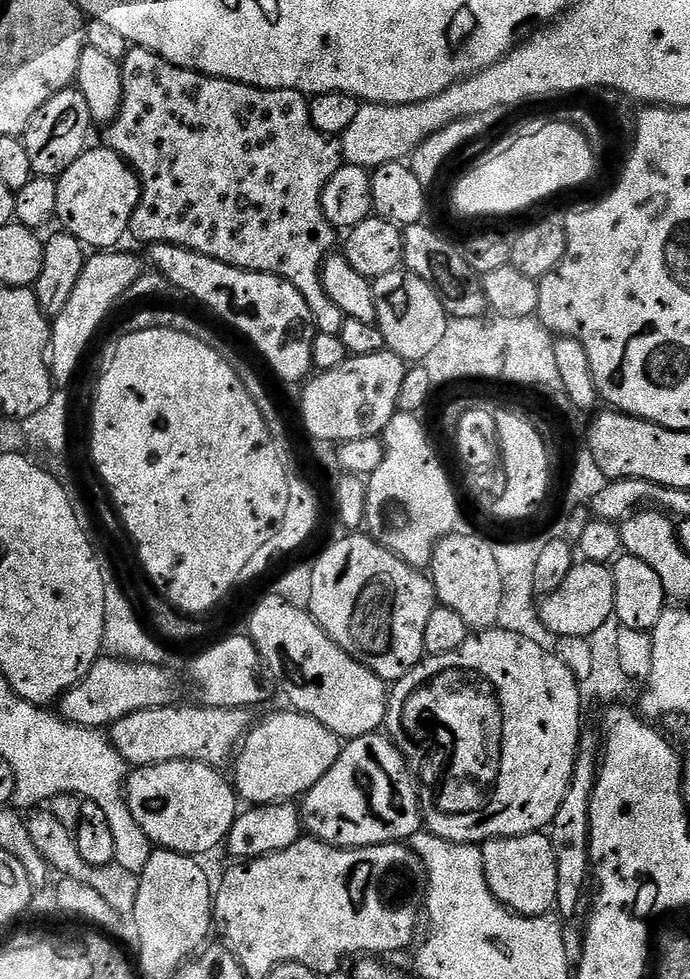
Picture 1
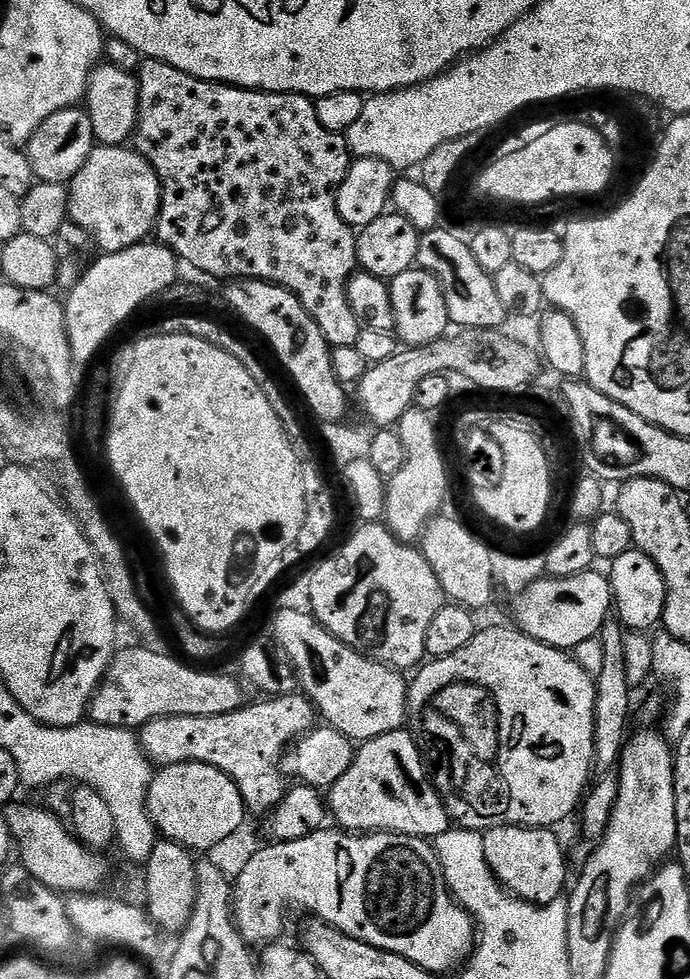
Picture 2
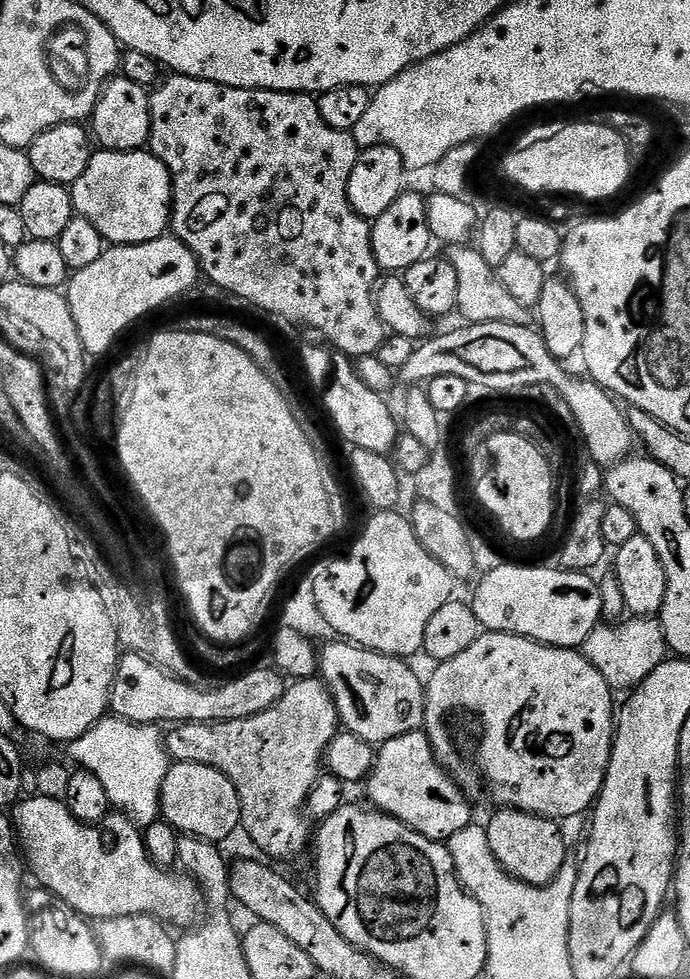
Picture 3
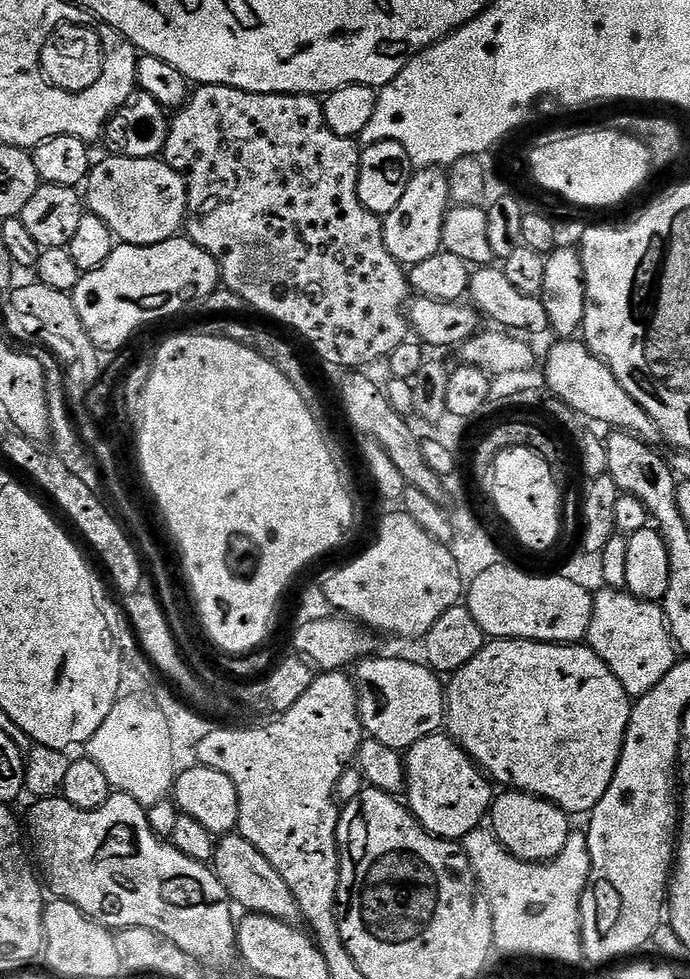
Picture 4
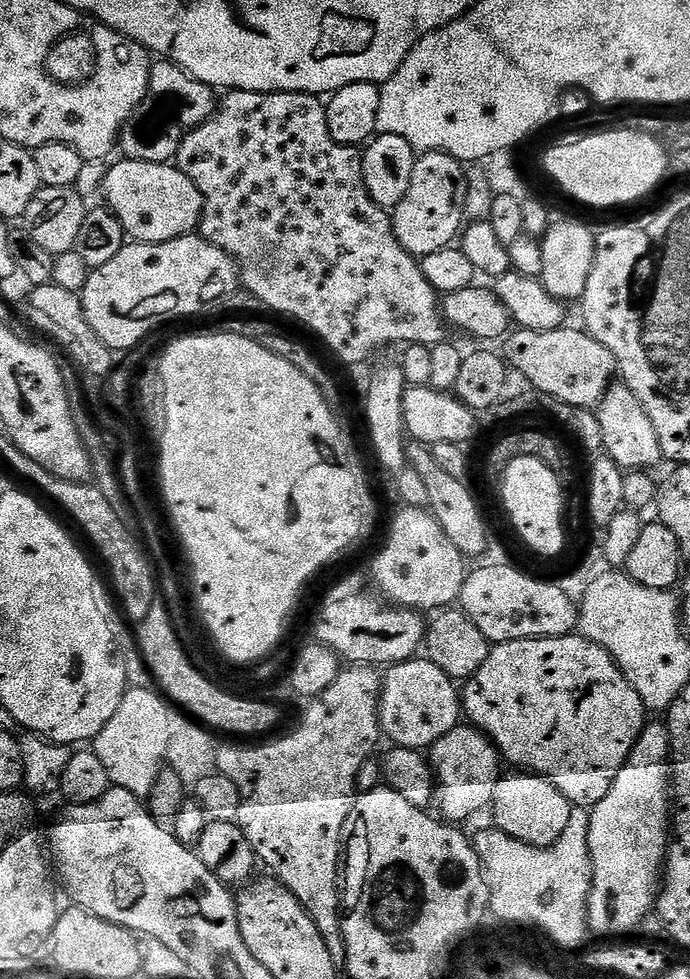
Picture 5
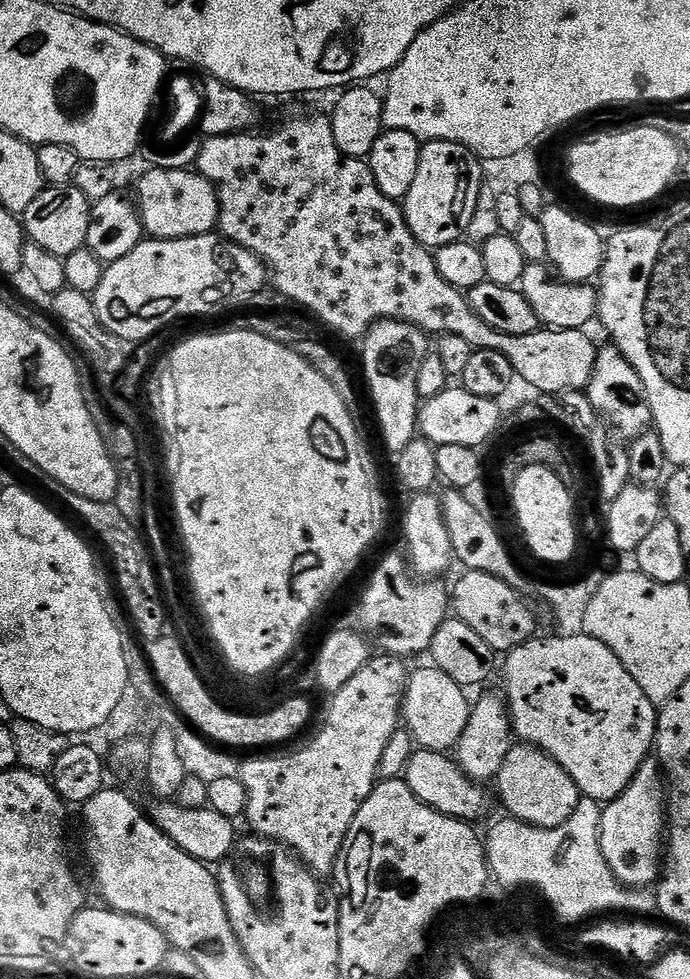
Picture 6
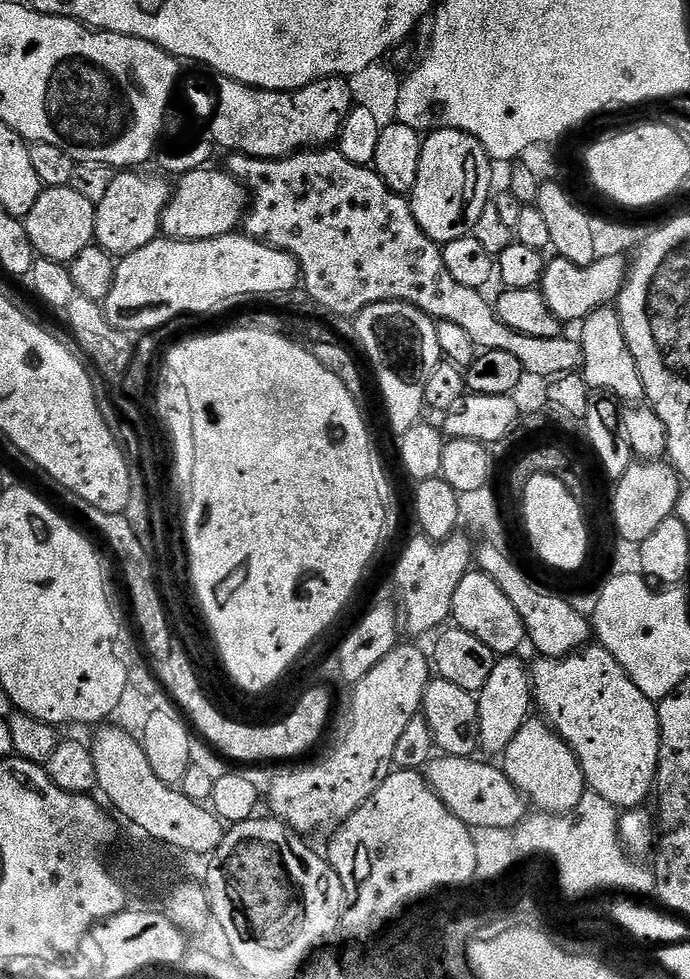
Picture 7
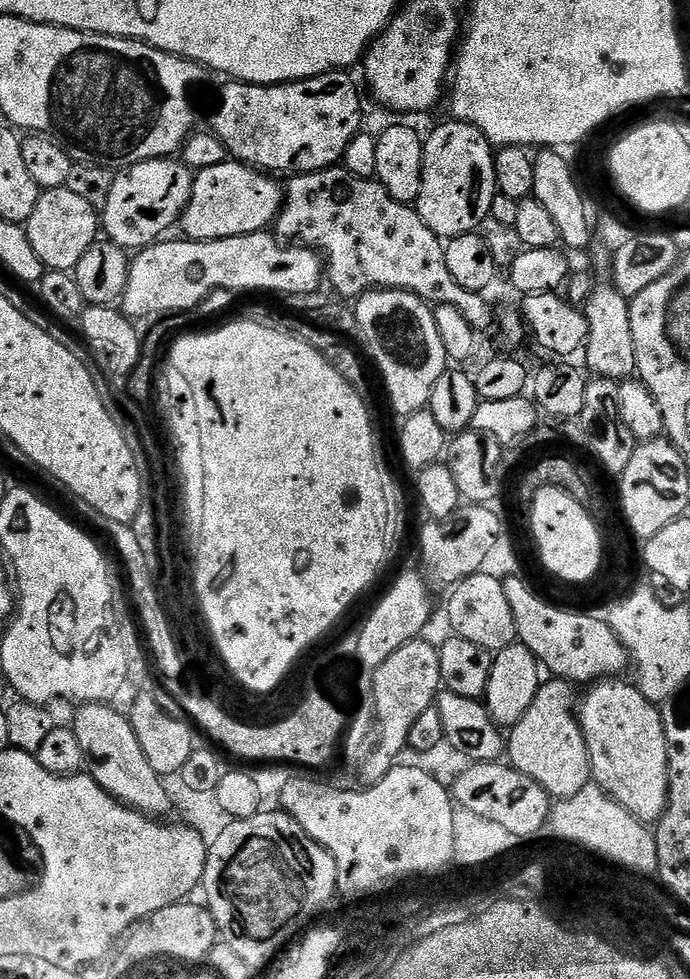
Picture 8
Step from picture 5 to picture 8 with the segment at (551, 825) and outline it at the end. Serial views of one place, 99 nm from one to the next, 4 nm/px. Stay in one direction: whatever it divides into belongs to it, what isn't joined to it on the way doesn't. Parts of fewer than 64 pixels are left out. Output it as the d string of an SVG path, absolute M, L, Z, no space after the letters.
M559 678L545 679L538 694L534 694L534 702L530 702L530 710L522 714L522 718L512 725L506 736L507 763L526 774L526 778L534 778L534 782L538 782L538 786L545 788L549 797L557 801L568 800L592 780L590 754L578 719L578 696L572 693L572 688L573 685L569 681Z

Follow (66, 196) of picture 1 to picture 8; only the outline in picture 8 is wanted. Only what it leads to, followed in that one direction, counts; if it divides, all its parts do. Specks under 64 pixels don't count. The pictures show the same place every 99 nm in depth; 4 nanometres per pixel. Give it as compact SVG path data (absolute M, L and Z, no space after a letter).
M235 158L196 172L190 202L184 207L183 235L190 240L225 240L265 231L269 226L275 225L276 218L284 207L285 189L276 180L279 179L263 170L241 164Z

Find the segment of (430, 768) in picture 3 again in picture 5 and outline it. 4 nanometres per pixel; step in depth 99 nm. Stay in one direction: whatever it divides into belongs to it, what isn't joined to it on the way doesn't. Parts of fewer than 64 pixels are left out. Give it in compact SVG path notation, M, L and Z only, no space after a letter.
M457 726L450 730L450 734L438 738L430 749L430 763L436 783L434 808L445 821L468 820L491 805L494 786L498 786L502 775L502 757L495 744L480 729Z

